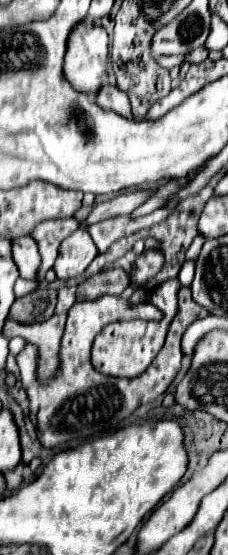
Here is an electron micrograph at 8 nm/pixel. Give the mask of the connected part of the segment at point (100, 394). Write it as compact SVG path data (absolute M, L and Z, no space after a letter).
M190 288L178 290L178 311L168 330L166 344L156 356L156 360L150 364L146 372L142 372L136 378L114 378L114 376L104 376L102 372L96 372L96 368L92 368L90 364L90 348L92 348L92 340L96 338L96 334L110 322L122 322L122 320L134 320L134 318L160 320L162 312L150 302L144 302L132 308L128 306L126 300L120 300L118 296L102 296L92 302L76 302L68 310L66 328L64 328L62 346L60 346L64 366L58 372L56 380L44 382L44 384L36 380L36 358L32 358L30 344L26 344L24 350L16 356L20 372L19 379L28 394L29 416L38 428L40 444L46 448L62 446L72 440L78 440L78 432L80 432L80 440L92 438L100 432L106 432L118 426L138 406L150 404L156 398L160 398L168 390L168 386L174 382L181 368L183 353L180 342L185 330L197 316L204 318L208 314L208 310L192 300Z

